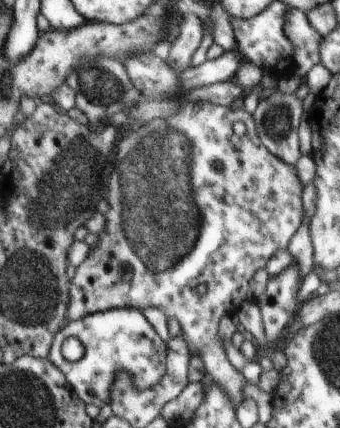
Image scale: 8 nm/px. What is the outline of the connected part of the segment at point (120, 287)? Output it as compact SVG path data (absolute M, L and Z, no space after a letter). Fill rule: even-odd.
M184 103L180 105L179 111L175 116L169 118L155 118L150 122L129 124L125 129L121 129L121 149L117 149L117 165L113 169L113 173L109 178L109 187L106 187L106 201L109 204L105 219L105 231L98 233L99 243L95 247L91 247L87 259L83 261L83 265L79 265L73 279L72 288L69 293L72 294L72 300L69 301L68 316L69 321L77 321L93 315L93 313L112 310L115 308L134 308L143 311L147 307L157 307L165 313L167 319L175 317L181 323L183 339L189 345L191 356L199 355L199 359L203 361L207 374L213 382L217 383L229 397L229 401L233 403L233 407L237 409L242 401L245 401L243 388L249 381L245 378L242 371L237 371L231 365L228 357L223 353L218 337L218 329L223 315L236 315L243 301L250 298L249 282L253 279L253 275L260 269L265 269L267 261L277 253L277 251L285 251L289 243L301 226L303 219L303 203L301 203L302 185L297 175L296 166L283 163L279 157L275 157L263 145L259 135L257 135L255 120L244 107L241 109L233 109L225 107L225 105L215 105L210 103ZM241 121L246 126L245 135L241 137L233 131L233 125ZM197 287L205 288L201 293L197 293Z

